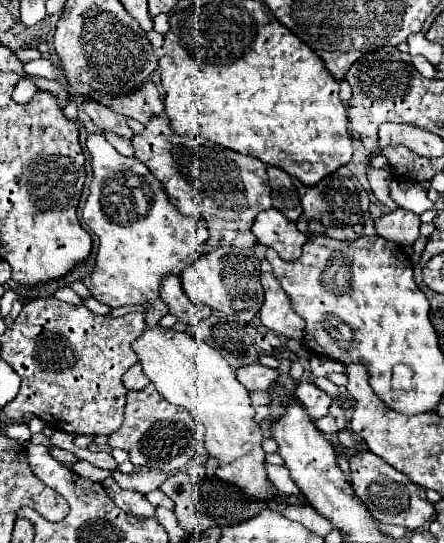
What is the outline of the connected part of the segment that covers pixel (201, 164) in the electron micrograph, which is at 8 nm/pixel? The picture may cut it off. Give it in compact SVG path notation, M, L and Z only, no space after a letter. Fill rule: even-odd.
M158 114L146 128L132 138L134 156L146 164L162 182L170 200L182 214L202 216L210 230L208 246L252 248L256 238L250 230L258 212L272 208L266 164L254 156L234 152L230 148L204 146L204 140L176 134L168 126L166 114ZM200 142L200 146L196 144Z

